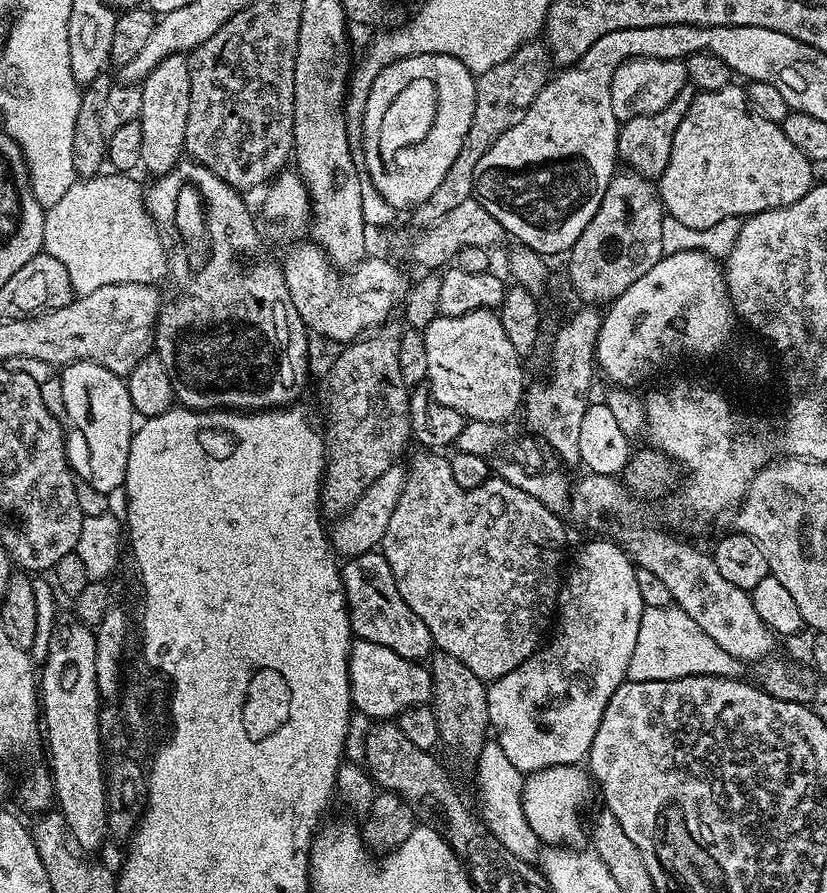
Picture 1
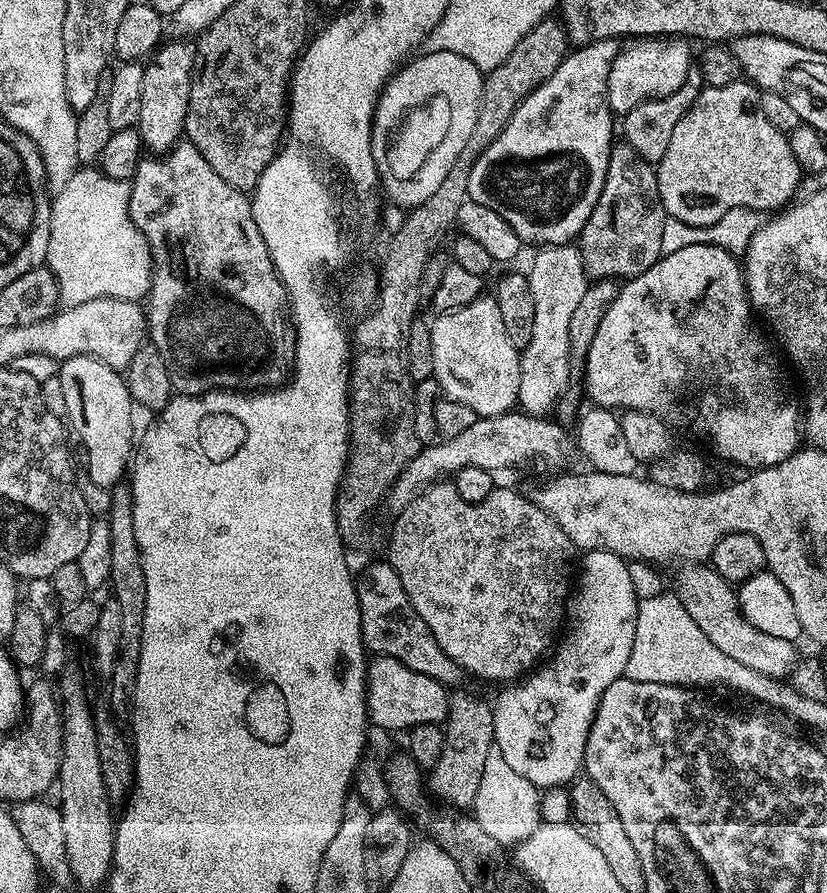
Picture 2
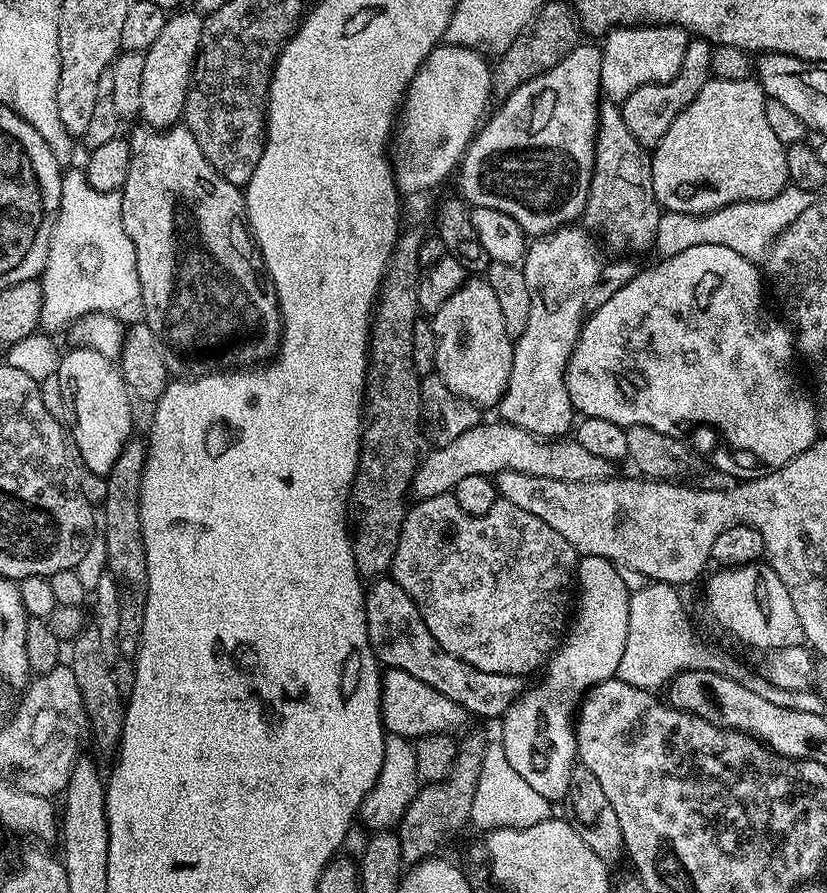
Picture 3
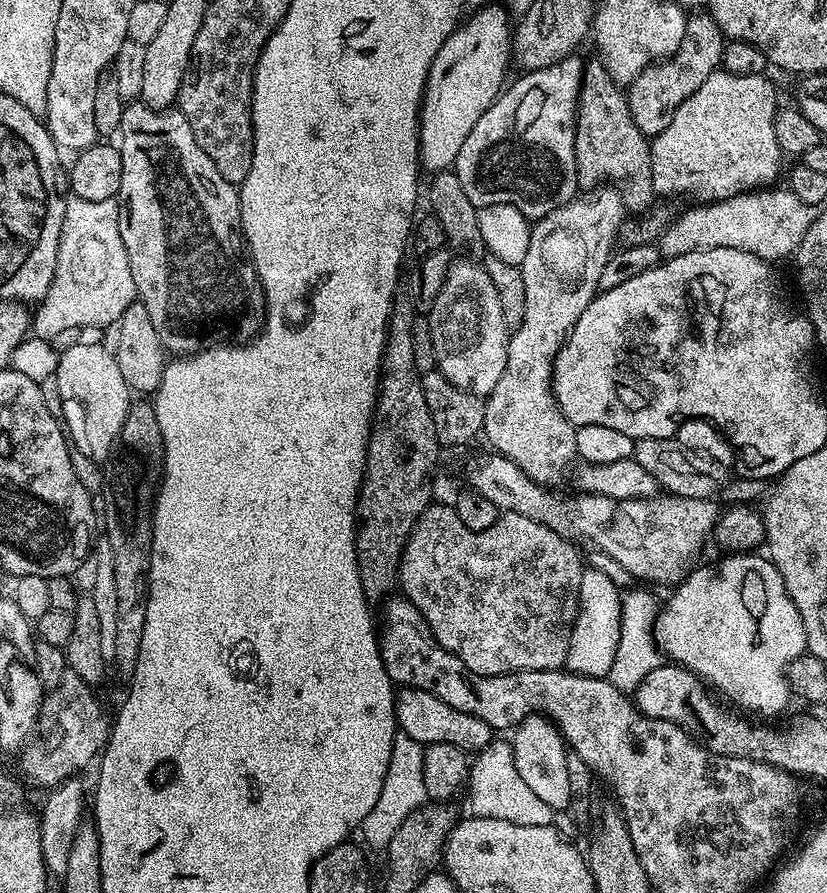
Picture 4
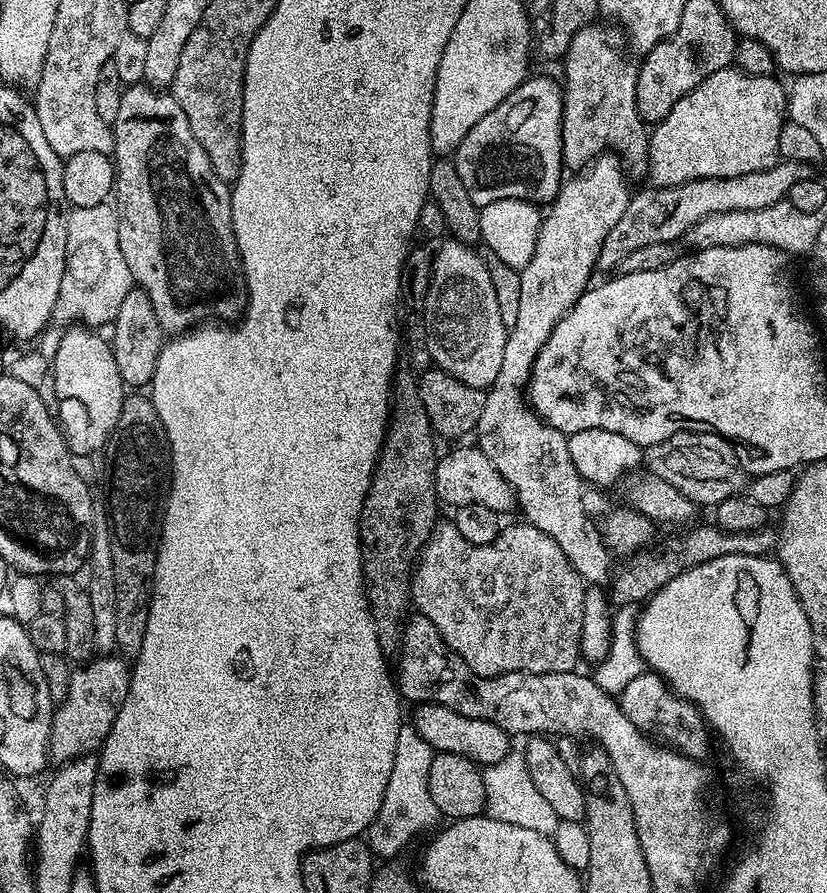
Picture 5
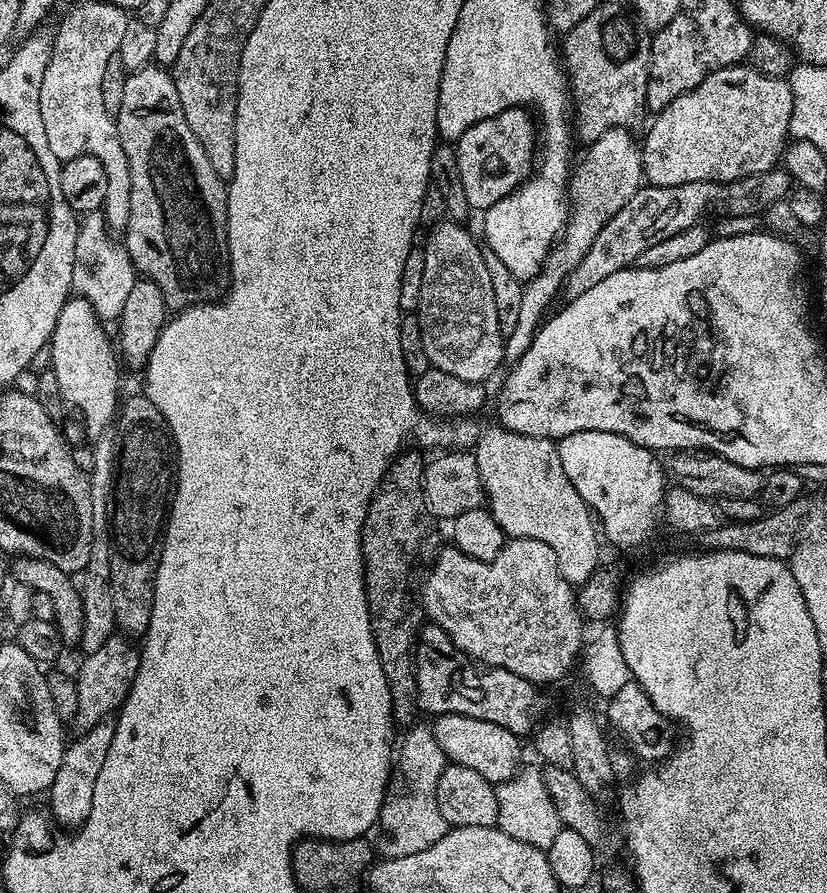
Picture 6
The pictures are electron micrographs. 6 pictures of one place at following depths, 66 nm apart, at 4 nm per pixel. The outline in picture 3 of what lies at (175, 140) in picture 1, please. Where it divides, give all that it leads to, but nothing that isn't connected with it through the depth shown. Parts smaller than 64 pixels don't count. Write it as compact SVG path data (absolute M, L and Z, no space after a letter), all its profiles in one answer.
M176 10L168 16L158 39L144 51L146 67L142 69L142 106L139 119L149 128L163 130L181 123L186 106L188 84L200 49L204 16L199 11Z

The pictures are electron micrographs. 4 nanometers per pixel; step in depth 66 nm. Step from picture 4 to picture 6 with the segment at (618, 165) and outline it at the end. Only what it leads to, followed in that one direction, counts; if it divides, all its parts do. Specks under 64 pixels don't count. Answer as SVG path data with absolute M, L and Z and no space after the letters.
M601 2L597 8L590 10L590 14L586 14L586 18L582 18L582 22L578 22L578 26L562 36L562 63L568 77L570 112L574 117L574 136L577 141L591 142L611 128L628 128L631 120L646 108L644 99L652 49L650 32L623 3L620 4Z

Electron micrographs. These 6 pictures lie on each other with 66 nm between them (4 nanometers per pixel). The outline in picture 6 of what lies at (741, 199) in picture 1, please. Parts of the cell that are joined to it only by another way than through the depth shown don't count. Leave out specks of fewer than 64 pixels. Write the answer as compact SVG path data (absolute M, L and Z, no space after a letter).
M743 63L732 65L731 68L723 68L717 72L711 72L694 90L674 98L670 106L666 106L661 112L655 113L651 118L652 125L648 128L644 140L642 136L642 155L644 157L644 178L649 185L662 186L680 186L682 183L709 181L731 181L742 179L744 176L762 174L763 171L770 171L781 163L785 147L789 143L790 137L788 127L790 126L790 114L794 110L794 98L788 85L787 79L779 76L767 76L761 72L755 72L751 66L745 66Z

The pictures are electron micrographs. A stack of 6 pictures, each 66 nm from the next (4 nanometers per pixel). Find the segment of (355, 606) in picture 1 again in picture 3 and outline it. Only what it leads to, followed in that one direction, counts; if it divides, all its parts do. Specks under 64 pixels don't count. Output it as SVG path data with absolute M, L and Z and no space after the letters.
M373 579L366 588L364 609L372 652L385 669L404 670L406 674L418 678L418 682L426 682L426 686L434 686L438 694L446 694L450 702L464 708L473 717L503 717L511 704L520 697L520 693L525 691L526 684L521 677L490 674L486 670L478 670L454 658L454 654L442 650L434 634L430 634L426 622L422 622L422 614L416 609L406 590L402 590L402 586L398 586L395 580Z

